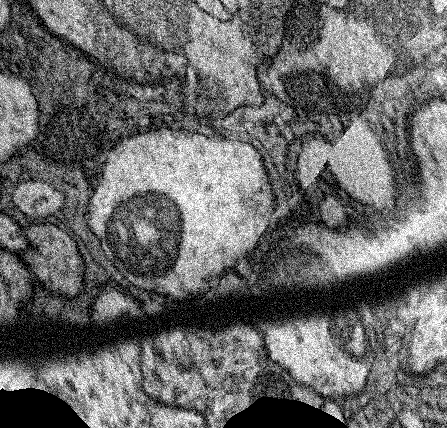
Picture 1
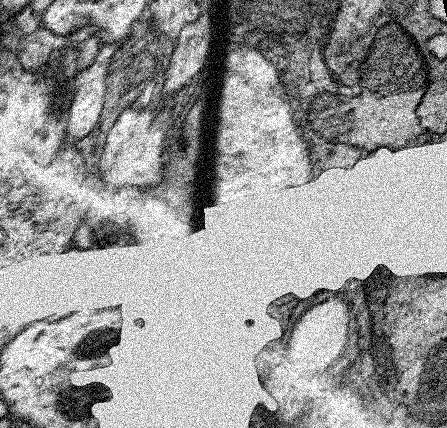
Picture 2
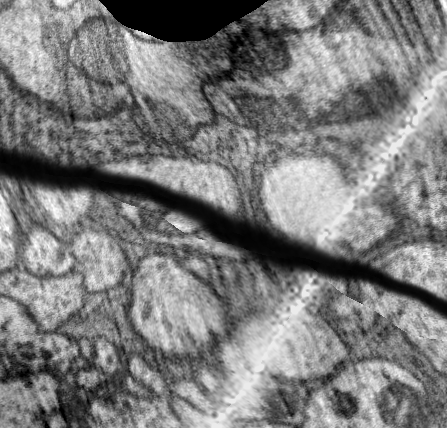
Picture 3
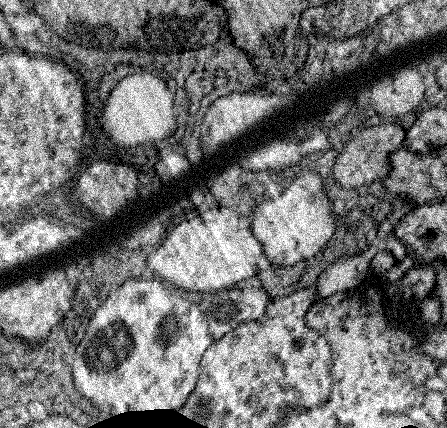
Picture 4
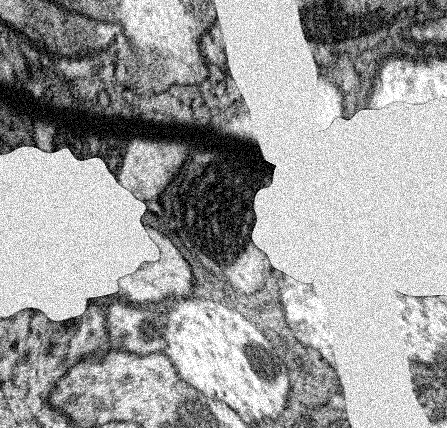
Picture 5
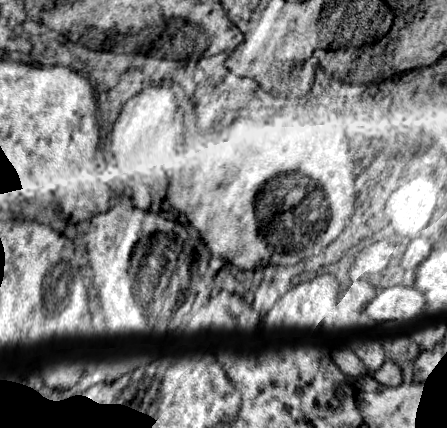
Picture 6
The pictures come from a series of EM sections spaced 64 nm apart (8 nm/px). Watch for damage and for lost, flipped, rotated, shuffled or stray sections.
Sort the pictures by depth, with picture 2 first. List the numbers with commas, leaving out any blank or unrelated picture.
2, 4, 3, 1, 6, 5

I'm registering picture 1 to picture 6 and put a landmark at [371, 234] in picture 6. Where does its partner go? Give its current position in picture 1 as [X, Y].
[62, 222]

